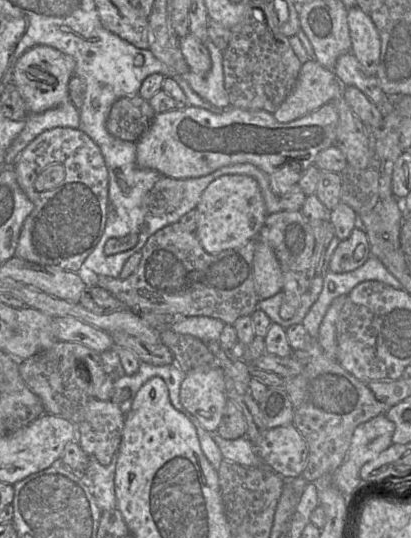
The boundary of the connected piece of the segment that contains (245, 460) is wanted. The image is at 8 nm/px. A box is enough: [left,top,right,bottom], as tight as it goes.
[211,431,273,471]

